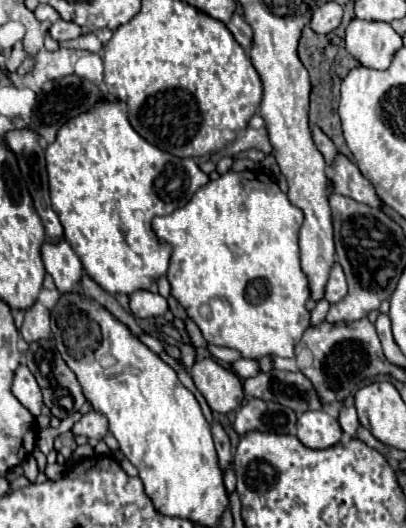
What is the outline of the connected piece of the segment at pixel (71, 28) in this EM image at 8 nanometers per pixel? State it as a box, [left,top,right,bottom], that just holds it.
[48,20,82,42]

